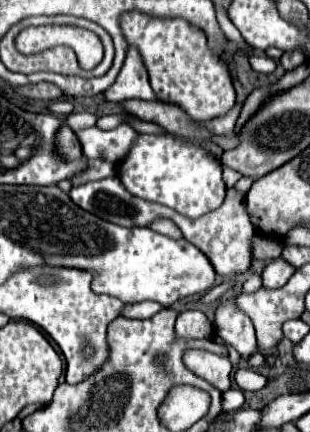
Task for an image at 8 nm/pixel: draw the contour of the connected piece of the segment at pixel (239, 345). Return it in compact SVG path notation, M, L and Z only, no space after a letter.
M235 300L221 302L215 314L215 334L229 342L243 360L249 360L257 352L257 338L251 320L237 310Z

